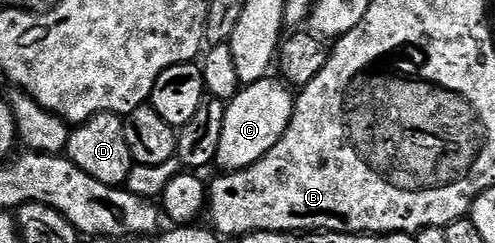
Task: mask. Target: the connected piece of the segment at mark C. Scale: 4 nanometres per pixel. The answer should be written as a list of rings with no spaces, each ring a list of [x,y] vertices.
[[[270,77],[260,79],[254,83],[244,84],[241,92],[234,99],[228,100],[225,116],[223,117],[223,137],[219,137],[219,153],[215,160],[216,166],[221,166],[220,170],[225,173],[241,171],[244,167],[249,167],[255,161],[263,158],[283,137],[283,133],[293,116],[294,102],[294,92],[280,78]]]

